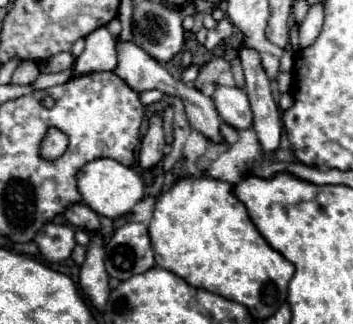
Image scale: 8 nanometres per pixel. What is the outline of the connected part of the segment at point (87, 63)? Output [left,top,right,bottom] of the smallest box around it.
[72,26,116,78]

